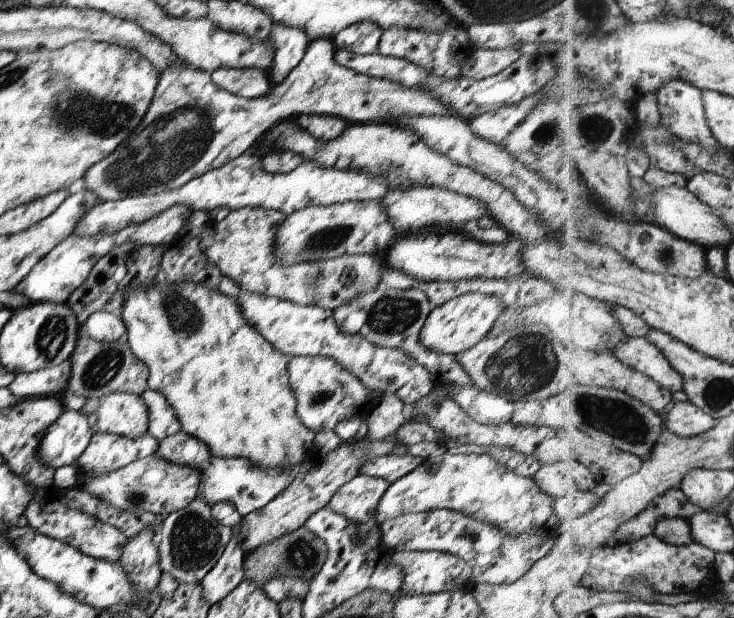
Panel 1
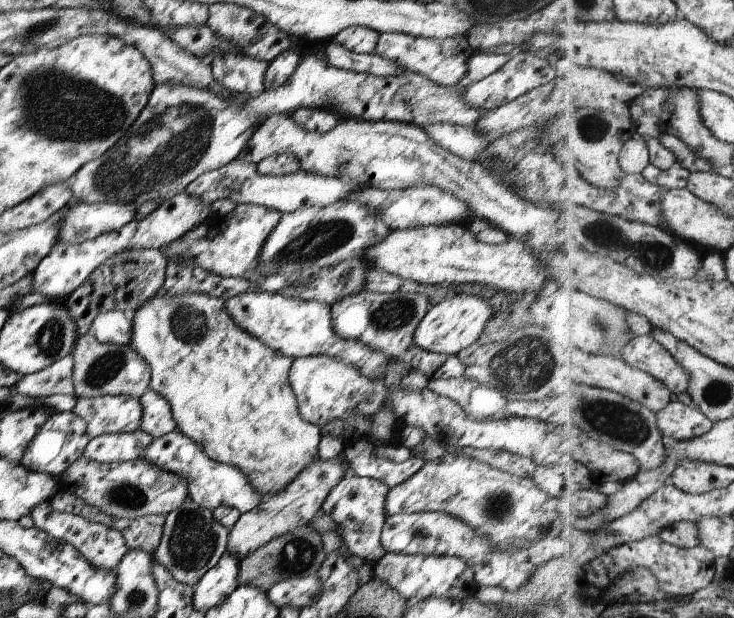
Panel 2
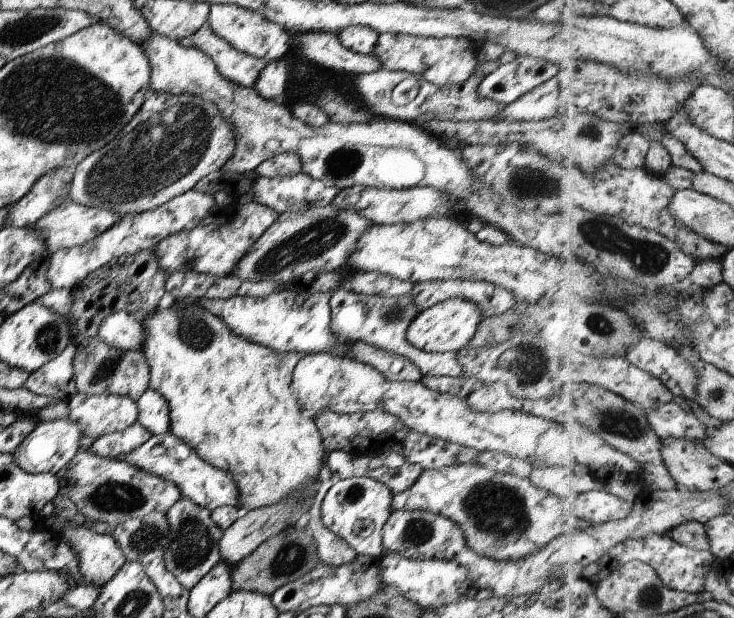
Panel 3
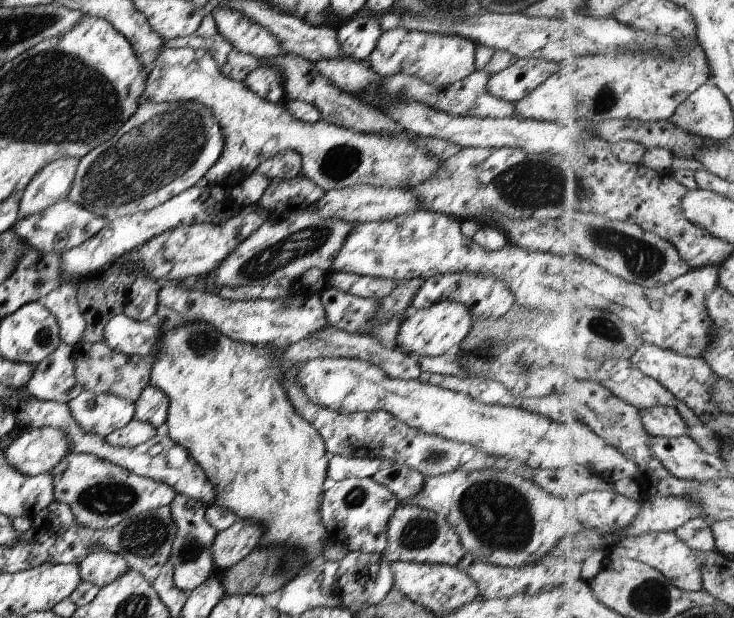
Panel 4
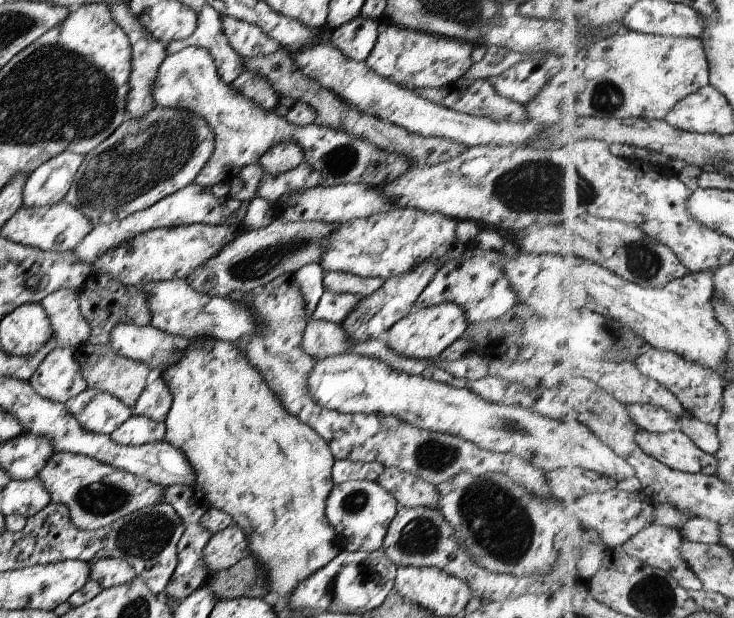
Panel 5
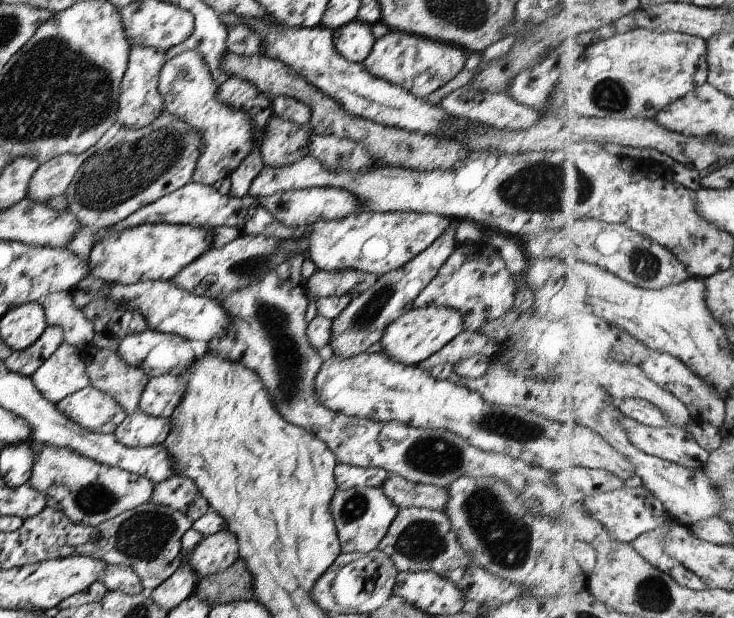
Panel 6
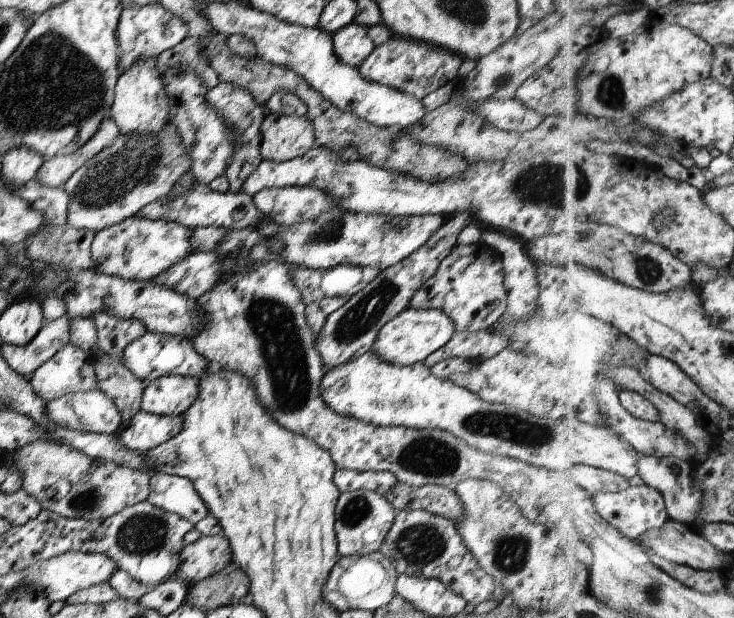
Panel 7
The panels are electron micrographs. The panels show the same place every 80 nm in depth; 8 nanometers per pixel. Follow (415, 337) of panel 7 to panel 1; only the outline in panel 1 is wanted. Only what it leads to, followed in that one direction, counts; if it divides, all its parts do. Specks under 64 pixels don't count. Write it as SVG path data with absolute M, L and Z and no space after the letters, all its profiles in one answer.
M463 293L453 297L427 313L417 335L418 343L430 351L456 355L485 337L497 316L505 308L505 304L507 304L505 300L483 293Z

